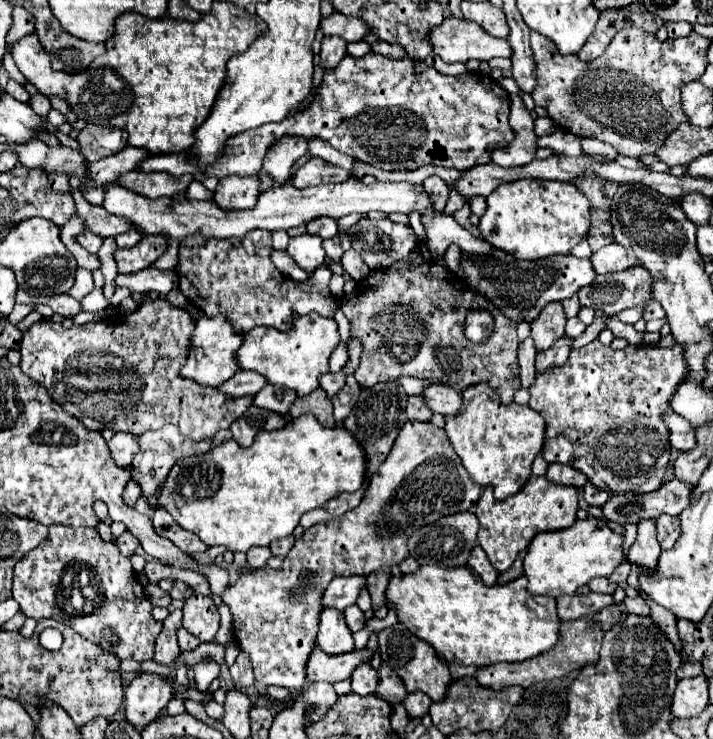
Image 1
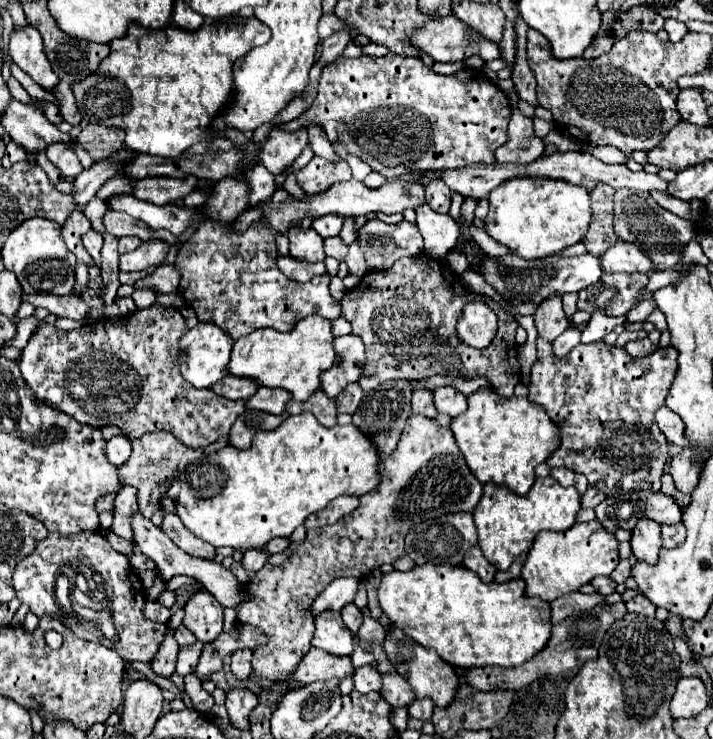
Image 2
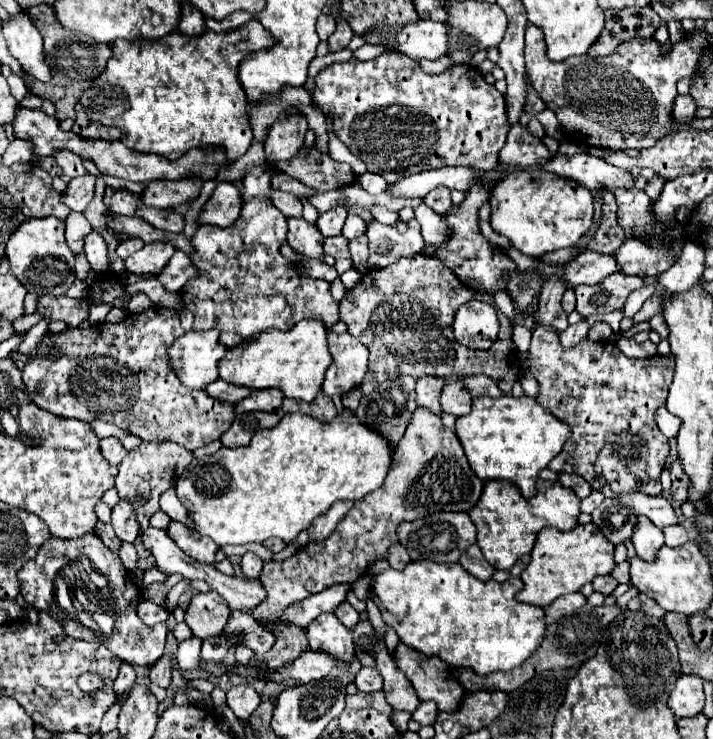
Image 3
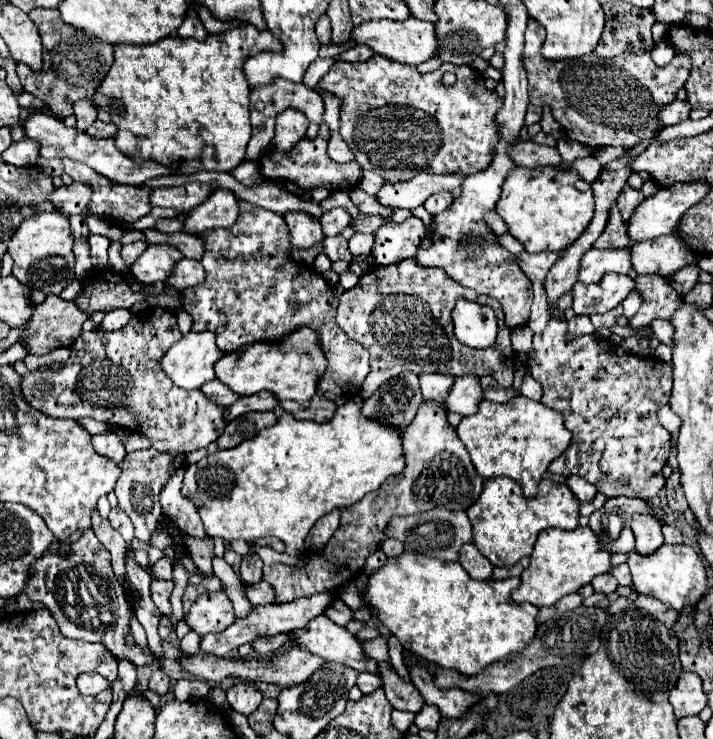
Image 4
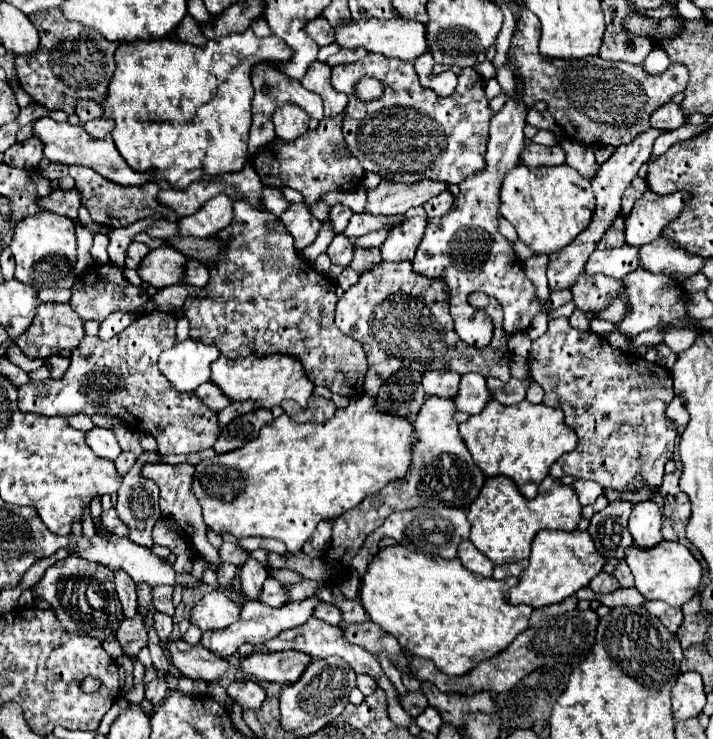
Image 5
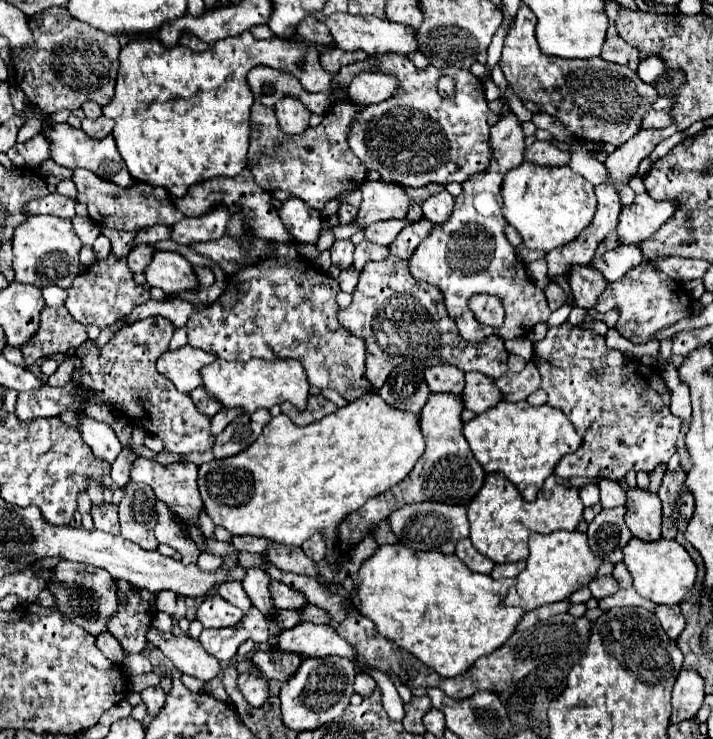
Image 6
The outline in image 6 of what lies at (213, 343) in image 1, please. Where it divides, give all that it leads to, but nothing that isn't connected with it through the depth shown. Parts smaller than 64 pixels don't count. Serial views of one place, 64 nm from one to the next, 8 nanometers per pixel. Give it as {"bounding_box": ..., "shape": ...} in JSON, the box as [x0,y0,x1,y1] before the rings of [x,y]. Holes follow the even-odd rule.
{"bounding_box":[158,346,216,392],"shape":[[[182,346],[174,352],[164,352],[158,358],[158,372],[162,376],[166,376],[178,392],[192,392],[194,388],[198,388],[202,384],[202,378],[198,376],[200,368],[204,368],[206,364],[212,364],[216,360],[216,356],[210,356],[208,352],[202,352],[200,348],[190,348],[190,346]]]}

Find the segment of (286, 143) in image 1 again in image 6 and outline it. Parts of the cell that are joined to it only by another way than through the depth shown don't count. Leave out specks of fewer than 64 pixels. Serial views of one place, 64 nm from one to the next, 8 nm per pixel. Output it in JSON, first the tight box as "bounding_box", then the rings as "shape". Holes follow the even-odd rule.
{"bounding_box":[276,96,310,136],"shape":[[[284,96],[276,106],[276,116],[280,122],[282,132],[294,136],[294,134],[302,134],[308,128],[308,120],[310,120],[310,110],[294,96]]]}

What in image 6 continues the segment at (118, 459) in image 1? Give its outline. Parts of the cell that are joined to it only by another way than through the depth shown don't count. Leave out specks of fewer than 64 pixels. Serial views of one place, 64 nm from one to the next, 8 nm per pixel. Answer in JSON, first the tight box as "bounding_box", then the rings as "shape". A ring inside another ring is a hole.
{"bounding_box":[78,410,122,464],"shape":[[[78,410],[78,430],[82,434],[82,440],[92,448],[94,456],[108,464],[114,464],[122,450],[122,444],[106,422],[98,422],[86,416],[84,410]]]}

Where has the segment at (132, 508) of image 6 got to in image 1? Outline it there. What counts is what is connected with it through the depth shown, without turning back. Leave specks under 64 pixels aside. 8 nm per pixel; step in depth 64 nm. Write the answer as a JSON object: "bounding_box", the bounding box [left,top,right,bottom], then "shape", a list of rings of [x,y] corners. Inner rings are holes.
{"bounding_box":[132,424,210,508],"shape":[[[172,424],[160,428],[160,430],[148,430],[144,434],[138,436],[138,444],[140,444],[140,452],[134,456],[132,460],[132,472],[136,472],[136,476],[132,476],[134,482],[140,484],[142,488],[142,496],[148,502],[148,508],[156,508],[158,506],[158,496],[156,492],[162,488],[164,480],[168,478],[168,472],[172,466],[176,466],[182,458],[188,456],[198,456],[210,450],[210,440],[202,440],[202,444],[194,444],[192,440],[186,440],[178,428],[174,428]]]}

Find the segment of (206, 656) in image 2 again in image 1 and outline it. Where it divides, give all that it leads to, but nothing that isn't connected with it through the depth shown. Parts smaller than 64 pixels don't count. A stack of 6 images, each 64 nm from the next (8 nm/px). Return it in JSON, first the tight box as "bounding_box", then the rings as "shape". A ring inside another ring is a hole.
{"bounding_box":[194,658,220,692],"shape":[[[208,658],[208,660],[202,660],[202,662],[198,662],[194,666],[194,674],[196,674],[196,686],[198,686],[198,690],[206,692],[208,686],[210,686],[210,682],[214,678],[218,678],[220,666],[212,658]]]}

